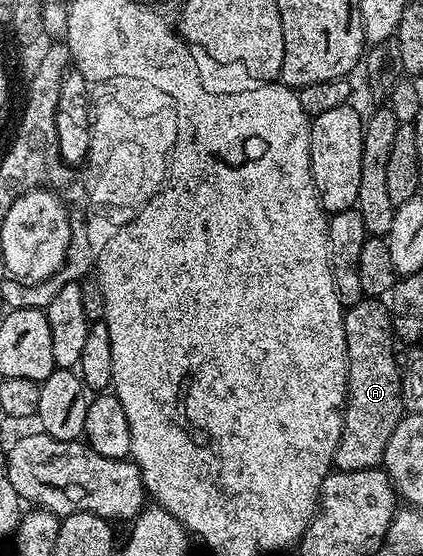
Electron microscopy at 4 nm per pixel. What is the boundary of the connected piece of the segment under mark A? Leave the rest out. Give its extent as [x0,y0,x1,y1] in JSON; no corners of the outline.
[333,299,404,473]

